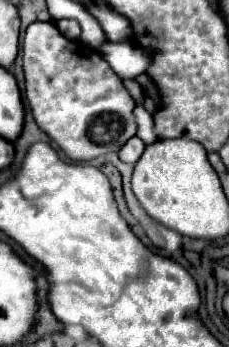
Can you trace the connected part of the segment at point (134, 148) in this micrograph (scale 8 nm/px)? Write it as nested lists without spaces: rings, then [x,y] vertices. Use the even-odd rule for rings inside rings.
[[[133,136],[133,138],[131,138],[131,140],[121,148],[119,158],[121,158],[123,162],[127,162],[127,164],[135,164],[135,162],[141,158],[143,150],[145,150],[143,140],[141,140],[141,138],[137,138],[137,136]]]

